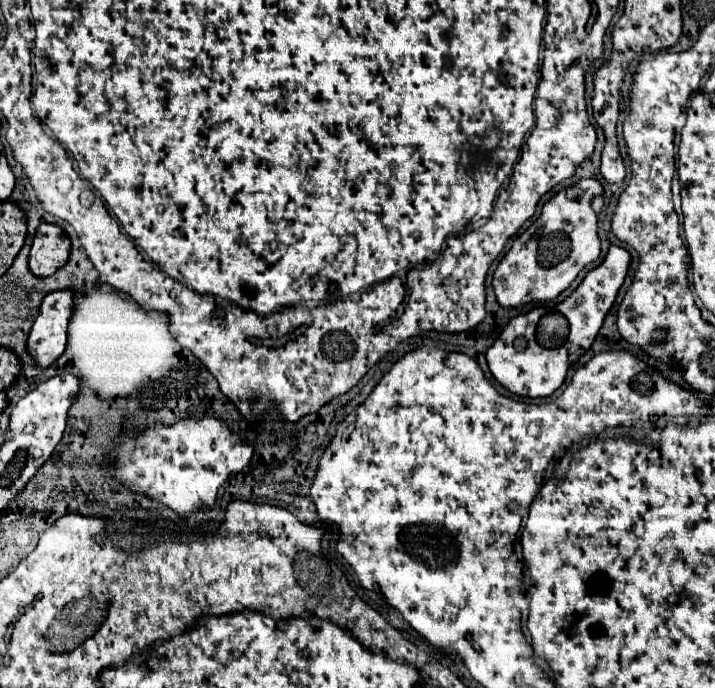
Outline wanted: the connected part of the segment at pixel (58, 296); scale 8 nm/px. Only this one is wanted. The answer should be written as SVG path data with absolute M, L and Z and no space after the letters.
M71 291L47 293L27 337L27 351L41 369L61 357L67 343L67 323L73 311Z

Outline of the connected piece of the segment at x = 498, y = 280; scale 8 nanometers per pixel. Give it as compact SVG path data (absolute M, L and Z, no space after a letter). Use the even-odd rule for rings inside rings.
M583 179L577 183L581 195L569 199L565 189L553 195L537 221L531 223L511 245L493 273L493 289L501 307L521 307L533 301L551 301L565 291L579 271L593 263L601 253L597 237L597 215L591 201L603 193L597 179Z

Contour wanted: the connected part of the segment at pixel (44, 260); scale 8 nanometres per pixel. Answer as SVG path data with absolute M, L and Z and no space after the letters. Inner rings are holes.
M39 225L31 253L29 253L29 269L35 277L49 277L59 267L63 267L69 259L71 243L65 231L57 225Z

